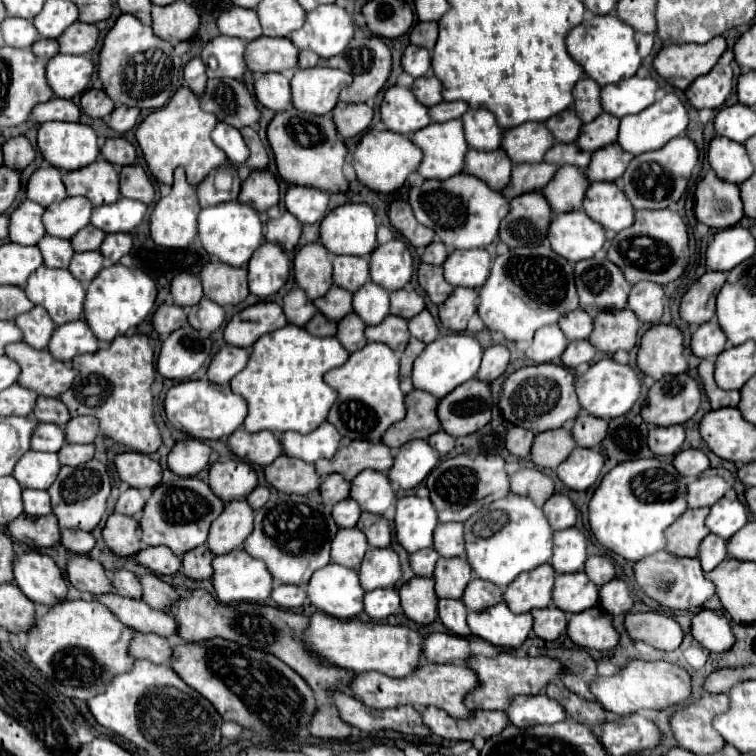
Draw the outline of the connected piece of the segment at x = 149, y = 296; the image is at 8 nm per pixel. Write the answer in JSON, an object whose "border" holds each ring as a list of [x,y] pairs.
{"border":[[[113,264],[109,268],[103,268],[95,280],[85,290],[85,304],[83,304],[83,314],[101,342],[111,342],[115,336],[125,334],[129,328],[141,324],[145,316],[151,312],[155,304],[157,288],[155,282],[139,268],[127,268],[123,264]]]}

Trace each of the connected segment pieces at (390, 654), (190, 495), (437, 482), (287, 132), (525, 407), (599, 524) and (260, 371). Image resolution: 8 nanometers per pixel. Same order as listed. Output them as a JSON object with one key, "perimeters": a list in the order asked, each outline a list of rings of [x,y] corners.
{"perimeters":[[[[315,612],[311,616],[309,628],[305,632],[307,646],[317,652],[327,662],[347,668],[353,674],[359,672],[381,672],[393,678],[409,676],[419,664],[419,648],[423,648],[423,636],[407,626],[389,626],[377,622],[361,622],[361,620],[339,620],[329,614]]],[[[177,478],[169,484],[159,484],[145,502],[139,520],[143,546],[167,546],[175,556],[183,556],[191,548],[207,542],[211,522],[223,512],[225,504],[211,492],[209,484],[197,478]]],[[[455,456],[439,462],[431,476],[427,476],[429,498],[437,510],[439,522],[465,522],[483,504],[505,498],[509,494],[509,476],[505,474],[505,460],[501,456]]],[[[287,108],[273,116],[267,126],[267,140],[275,154],[275,164],[279,176],[297,186],[311,186],[325,192],[345,192],[349,188],[343,176],[343,162],[347,156],[345,144],[339,140],[331,116],[313,116],[299,112],[297,108]]],[[[557,364],[523,366],[505,378],[499,398],[499,408],[507,422],[527,428],[533,434],[561,428],[573,422],[581,410],[575,394],[575,376],[569,368]]],[[[637,458],[617,464],[599,482],[589,502],[589,524],[601,546],[637,562],[665,550],[663,530],[687,510],[687,484],[669,460]]],[[[287,324],[267,336],[261,336],[251,346],[251,360],[239,376],[231,380],[231,390],[245,398],[249,414],[245,416],[247,432],[271,430],[283,434],[287,430],[309,434],[321,422],[325,422],[337,392],[323,382],[323,374],[331,368],[343,366],[349,358],[347,350],[333,338],[311,336],[305,328]]]]}

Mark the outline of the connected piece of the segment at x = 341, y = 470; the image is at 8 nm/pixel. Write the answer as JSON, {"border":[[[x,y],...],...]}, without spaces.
{"border":[[[353,440],[347,446],[341,446],[331,460],[317,460],[315,470],[319,472],[321,478],[325,478],[331,472],[337,472],[345,480],[353,480],[365,468],[387,472],[391,464],[393,464],[393,452],[385,444]]]}

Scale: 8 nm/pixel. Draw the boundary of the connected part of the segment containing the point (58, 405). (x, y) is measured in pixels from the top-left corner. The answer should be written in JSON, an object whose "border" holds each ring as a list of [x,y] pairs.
{"border":[[[43,396],[37,398],[37,404],[35,404],[33,414],[35,414],[35,418],[39,422],[51,422],[51,424],[57,424],[61,428],[71,418],[69,412],[67,412],[67,406],[59,398],[43,398]]]}

